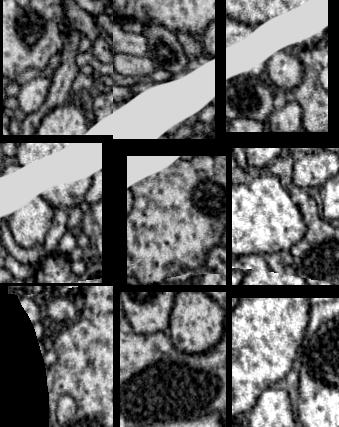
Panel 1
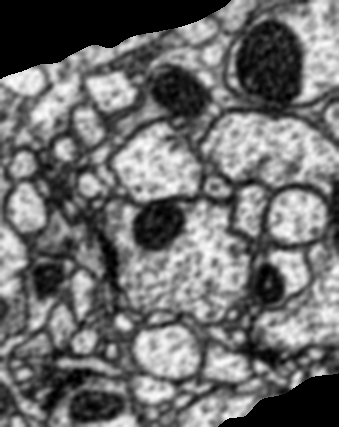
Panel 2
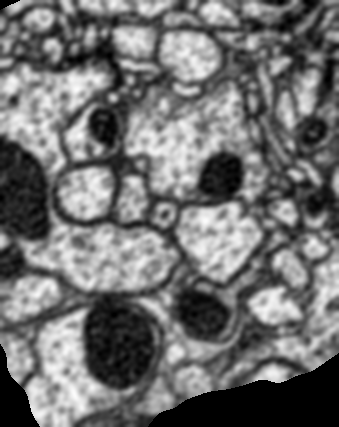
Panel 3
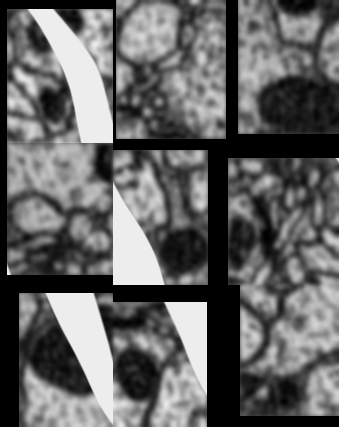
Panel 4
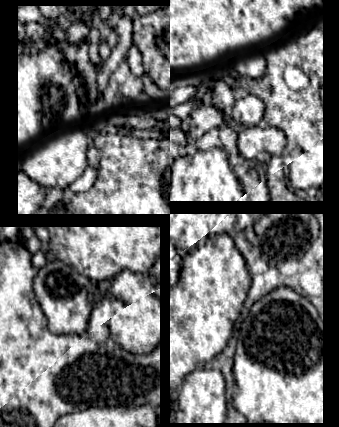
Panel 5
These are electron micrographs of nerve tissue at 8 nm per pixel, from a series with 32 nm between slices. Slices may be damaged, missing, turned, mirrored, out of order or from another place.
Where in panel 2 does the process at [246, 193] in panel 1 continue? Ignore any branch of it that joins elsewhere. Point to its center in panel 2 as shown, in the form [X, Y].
[157, 162]

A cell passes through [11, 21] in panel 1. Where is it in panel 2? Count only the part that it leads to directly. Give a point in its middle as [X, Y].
[96, 424]

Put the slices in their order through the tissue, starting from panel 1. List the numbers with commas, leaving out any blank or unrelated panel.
1, 3, 5, 4, 2

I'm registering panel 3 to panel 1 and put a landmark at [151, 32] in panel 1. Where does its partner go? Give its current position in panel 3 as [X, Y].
[324, 117]

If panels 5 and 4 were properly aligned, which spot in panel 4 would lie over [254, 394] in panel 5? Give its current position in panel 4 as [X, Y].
[38, 407]

